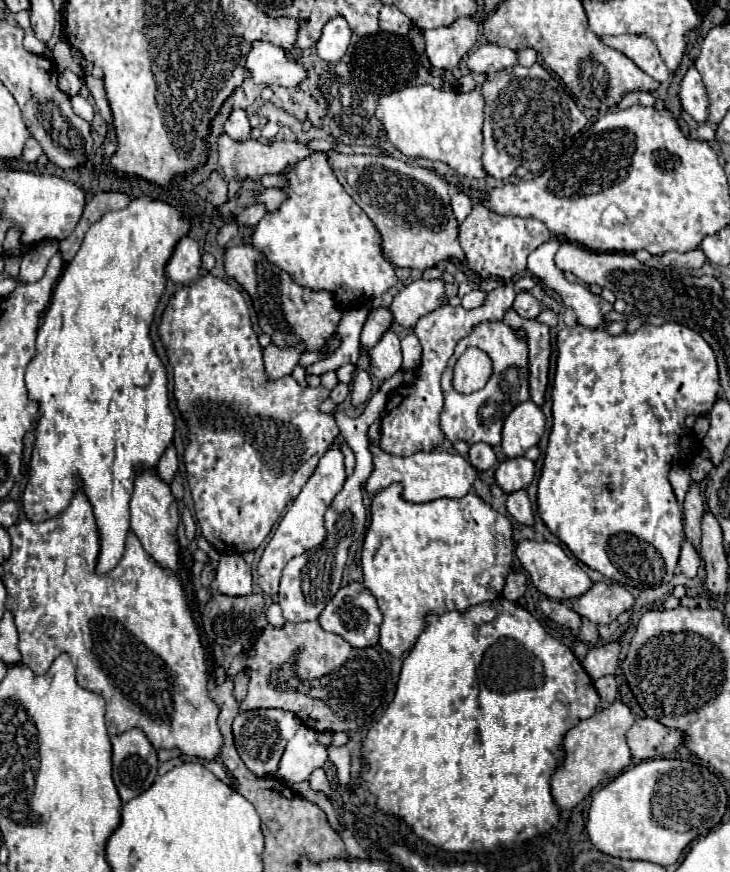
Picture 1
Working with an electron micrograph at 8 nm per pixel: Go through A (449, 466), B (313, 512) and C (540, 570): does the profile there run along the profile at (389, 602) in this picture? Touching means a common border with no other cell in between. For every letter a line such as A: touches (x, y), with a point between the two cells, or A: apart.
A: touches (401, 494)
B: apart
C: touches (514, 556)

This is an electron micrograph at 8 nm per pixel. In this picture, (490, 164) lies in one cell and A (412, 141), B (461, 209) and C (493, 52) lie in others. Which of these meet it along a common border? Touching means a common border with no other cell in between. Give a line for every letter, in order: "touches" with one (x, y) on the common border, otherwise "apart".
A: touches (482, 130)
B: apart
C: touches (502, 69)

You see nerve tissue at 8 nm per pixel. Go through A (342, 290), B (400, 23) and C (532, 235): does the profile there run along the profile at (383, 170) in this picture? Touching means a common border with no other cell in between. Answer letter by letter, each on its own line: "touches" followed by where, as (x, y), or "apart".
A: touches (361, 209)
B: apart
C: touches (459, 243)

